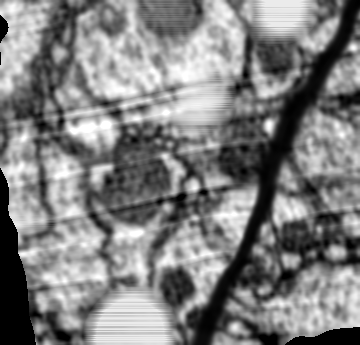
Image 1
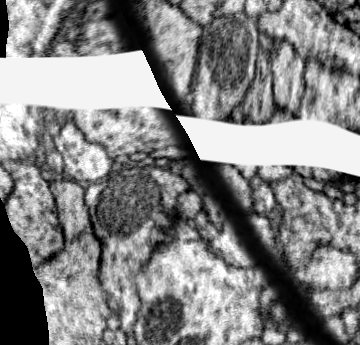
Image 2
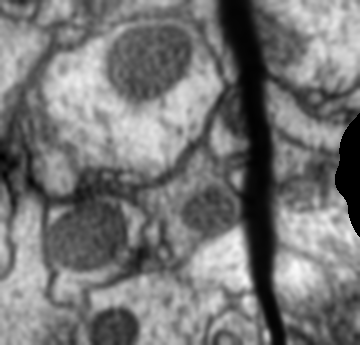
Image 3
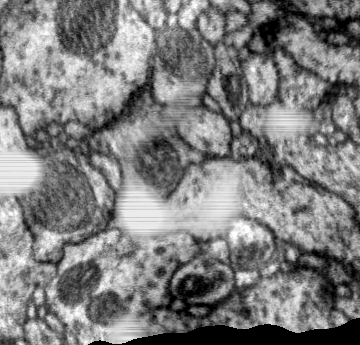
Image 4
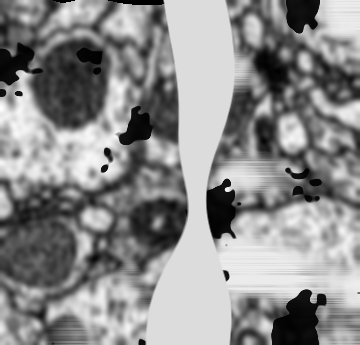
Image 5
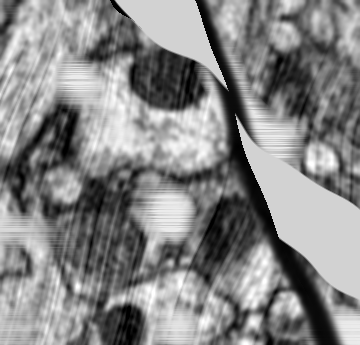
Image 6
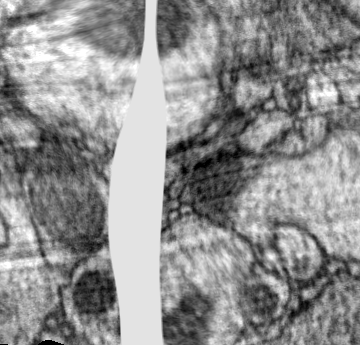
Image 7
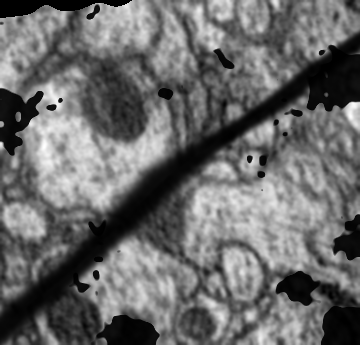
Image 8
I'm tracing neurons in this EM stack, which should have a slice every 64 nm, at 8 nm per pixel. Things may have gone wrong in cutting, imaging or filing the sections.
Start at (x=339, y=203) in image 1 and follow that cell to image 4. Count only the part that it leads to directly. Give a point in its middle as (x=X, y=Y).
(x=353, y=174)

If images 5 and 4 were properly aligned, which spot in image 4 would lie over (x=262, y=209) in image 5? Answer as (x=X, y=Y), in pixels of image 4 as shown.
(x=228, y=160)

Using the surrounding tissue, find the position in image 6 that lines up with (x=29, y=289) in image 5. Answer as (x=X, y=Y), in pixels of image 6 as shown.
(x=89, y=273)

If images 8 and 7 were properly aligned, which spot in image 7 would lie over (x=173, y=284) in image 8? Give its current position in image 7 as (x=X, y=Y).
(x=228, y=257)

